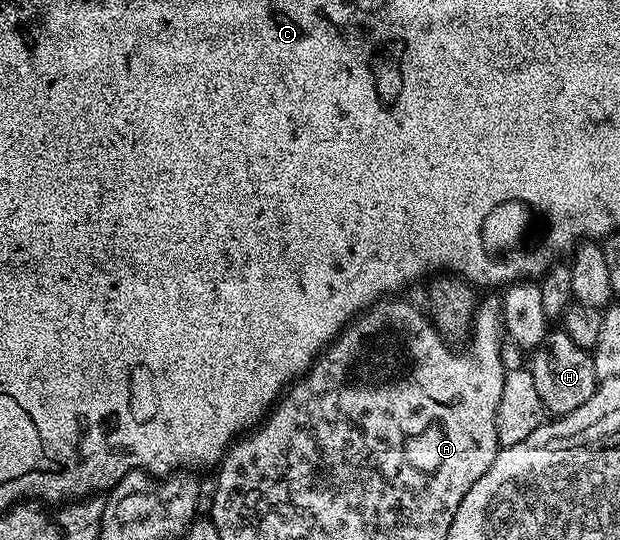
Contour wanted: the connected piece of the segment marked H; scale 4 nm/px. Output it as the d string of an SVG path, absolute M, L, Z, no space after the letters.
M547 332L545 339L533 350L531 357L534 358L528 362L532 383L536 383L536 391L540 394L540 403L544 403L550 415L571 413L576 411L576 407L584 407L600 384L594 370L593 356L587 350L576 347L567 333L557 332Z

